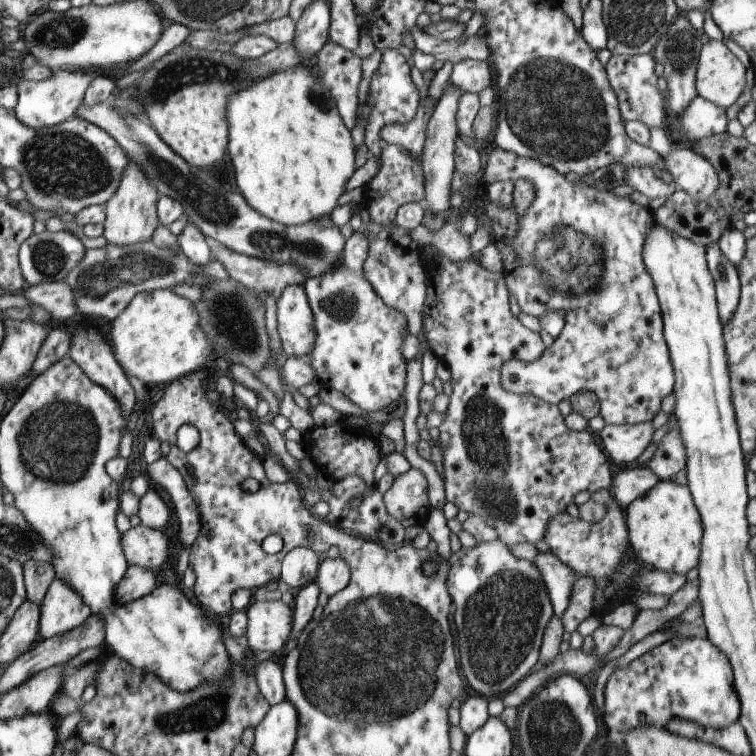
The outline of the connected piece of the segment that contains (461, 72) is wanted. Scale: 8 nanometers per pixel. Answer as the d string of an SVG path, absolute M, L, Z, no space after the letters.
M461 60L453 64L449 82L458 86L462 93L478 94L494 86L493 75L489 60Z

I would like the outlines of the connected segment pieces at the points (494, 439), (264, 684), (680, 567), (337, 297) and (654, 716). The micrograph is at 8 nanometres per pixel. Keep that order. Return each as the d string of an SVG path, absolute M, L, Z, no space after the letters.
M435 247L432 250L432 254L428 254L428 257L434 263L434 269L430 276L426 276L426 300L424 300L424 310L422 310L423 330L434 356L439 358L448 367L452 375L450 384L452 384L453 390L452 394L450 394L447 411L445 412L446 418L439 425L440 435L436 441L444 461L444 464L441 466L441 475L443 476L447 501L452 502L458 510L464 510L469 515L479 516L482 520L485 520L486 524L493 528L498 538L507 547L516 546L516 544L520 543L536 544L544 540L544 534L546 534L546 528L548 528L550 520L556 514L564 514L567 506L574 502L578 492L586 491L593 493L596 490L600 490L600 488L610 488L613 481L612 474L610 473L611 462L608 461L608 455L604 452L601 443L590 429L574 432L565 425L565 417L558 410L558 405L544 402L534 395L506 392L502 388L502 382L500 382L500 378L502 378L501 368L505 362L512 359L521 360L522 362L534 362L534 360L538 360L542 356L542 352L545 352L544 342L540 335L536 331L532 331L522 325L518 317L514 316L510 311L510 304L508 302L509 292L503 273L494 273L486 270L475 256L470 256L462 261L452 262Z
M271 659L255 664L256 684L270 706L286 699L285 682L280 666Z
M671 480L660 481L650 489L650 492L633 500L626 510L629 544L642 566L682 576L686 576L693 568L699 566L703 524L699 510L696 508L686 485L676 484Z
M361 230L353 232L344 244L340 265L322 276L308 277L302 285L312 309L317 336L314 350L306 360L319 376L322 374L322 378L329 380L332 387L342 392L352 404L369 413L383 410L404 394L407 370L402 346L404 337L408 334L408 322L405 322L402 312L386 306L372 284L366 280L363 265L367 257L368 238Z
M673 638L655 646L624 666L615 668L608 677L604 690L604 706L601 714L610 730L628 734L636 726L662 726L671 720L687 720L700 726L726 728L739 720L740 698L734 688L735 678L726 655L708 638Z

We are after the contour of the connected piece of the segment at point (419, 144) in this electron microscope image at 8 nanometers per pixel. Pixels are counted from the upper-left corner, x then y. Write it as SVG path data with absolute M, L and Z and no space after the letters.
M429 97L424 98L417 106L416 116L401 127L384 127L381 135L389 143L396 143L405 146L412 158L422 160L424 144L426 144L426 129L429 118L432 116L434 104Z

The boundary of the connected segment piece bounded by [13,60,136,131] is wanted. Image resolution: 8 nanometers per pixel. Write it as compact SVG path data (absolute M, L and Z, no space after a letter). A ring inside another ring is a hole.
M128 62L128 64L116 64L116 66L102 66L102 68L84 68L83 70L54 70L50 78L46 80L30 82L30 80L20 80L17 84L18 90L18 104L16 108L13 108L16 112L16 118L28 126L28 128L34 128L38 130L41 128L48 128L56 126L66 119L71 119L75 116L76 110L80 108L83 98L85 97L88 86L94 82L94 78L111 78L118 81L124 75L121 72L124 68L135 62ZM111 73L115 73L111 76Z

